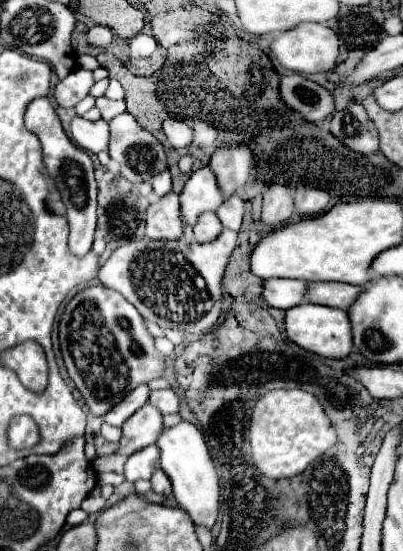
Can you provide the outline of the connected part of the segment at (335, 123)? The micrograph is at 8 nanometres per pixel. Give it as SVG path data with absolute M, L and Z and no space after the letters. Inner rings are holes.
M349 104L335 112L329 120L329 132L359 154L373 154L379 150L377 130L361 104Z

